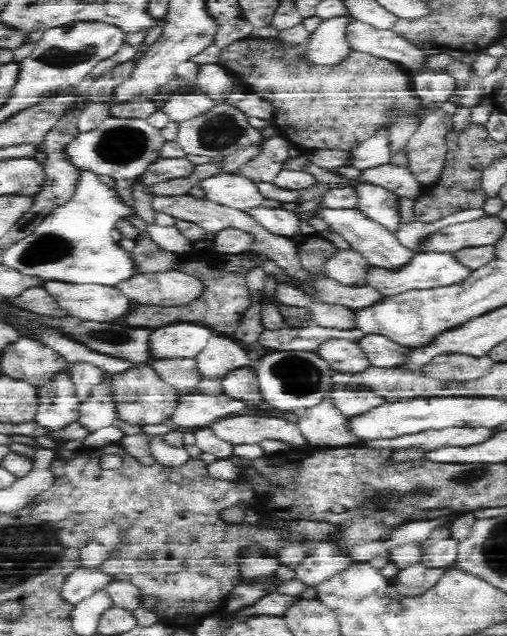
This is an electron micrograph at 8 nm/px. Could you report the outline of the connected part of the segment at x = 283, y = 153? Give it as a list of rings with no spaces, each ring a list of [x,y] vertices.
[[[278,134],[271,139],[263,140],[262,152],[252,160],[240,164],[238,173],[247,176],[254,182],[273,182],[282,170],[282,164],[289,158],[290,144]]]

